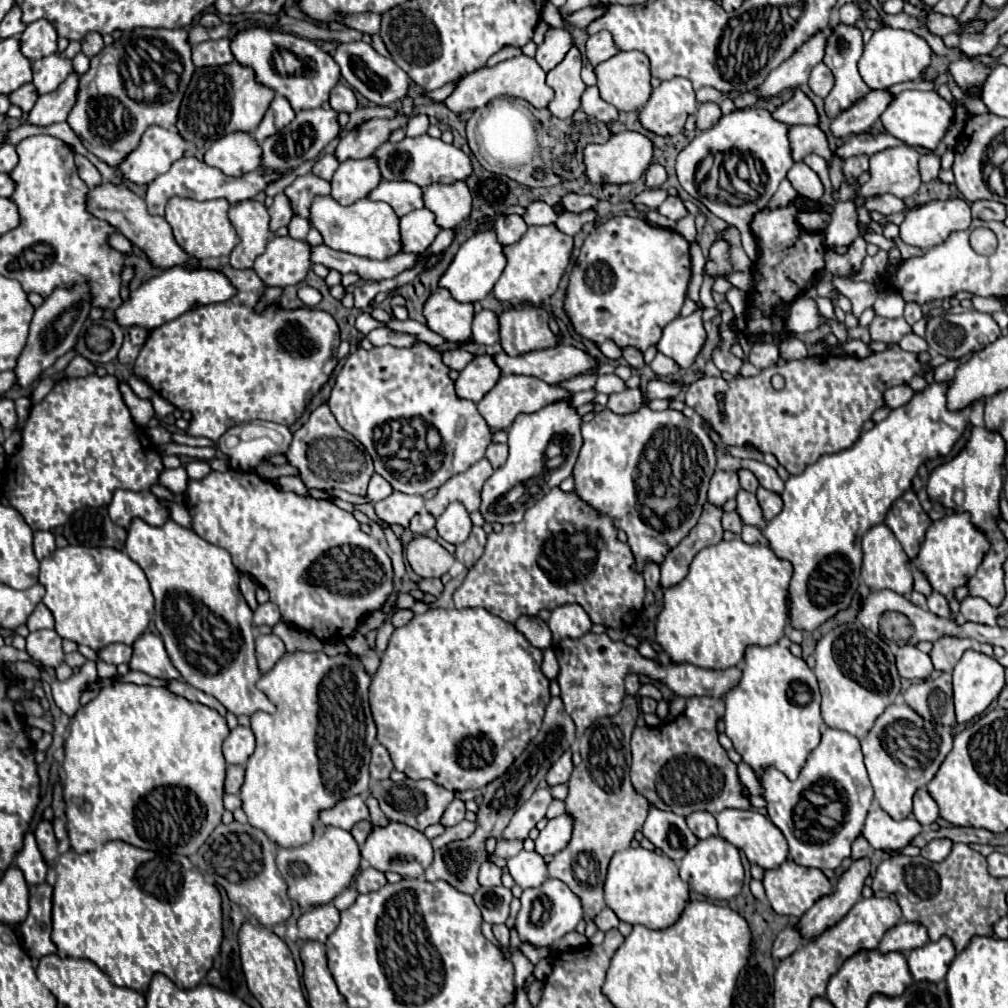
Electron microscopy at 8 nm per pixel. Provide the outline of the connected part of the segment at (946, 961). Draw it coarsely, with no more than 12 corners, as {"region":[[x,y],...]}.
{"region":[[949,936],[907,952],[915,980],[941,982],[955,958]]}

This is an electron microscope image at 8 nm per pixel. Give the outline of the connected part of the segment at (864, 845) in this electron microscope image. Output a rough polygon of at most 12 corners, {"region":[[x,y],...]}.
{"region":[[861,834],[853,842],[851,858],[857,860],[869,854],[869,842]]}

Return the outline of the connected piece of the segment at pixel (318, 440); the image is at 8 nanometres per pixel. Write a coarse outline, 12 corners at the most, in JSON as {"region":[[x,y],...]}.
{"region":[[327,404],[285,456],[307,488],[365,496],[371,456]]}

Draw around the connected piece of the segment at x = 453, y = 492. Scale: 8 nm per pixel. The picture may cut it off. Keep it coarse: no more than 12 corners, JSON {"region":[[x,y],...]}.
{"region":[[489,460],[449,478],[427,512],[439,518],[453,502],[479,510],[481,488],[491,474]]}

